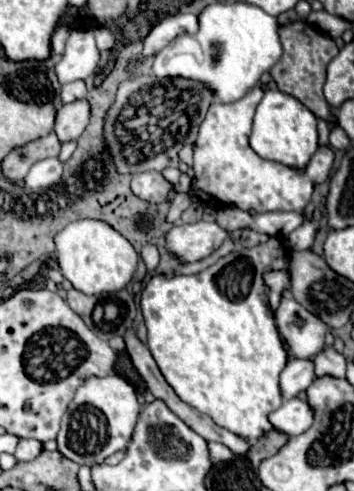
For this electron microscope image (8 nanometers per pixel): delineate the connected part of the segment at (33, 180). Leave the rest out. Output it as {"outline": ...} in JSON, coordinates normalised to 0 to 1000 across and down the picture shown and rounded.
{"outline":[[[136,320],[107,328],[102,336],[90,336],[90,344],[79,348],[68,377],[79,377],[79,385],[136,385],[147,377],[158,377],[158,369],[169,369],[181,348],[181,332],[164,320]]]}

